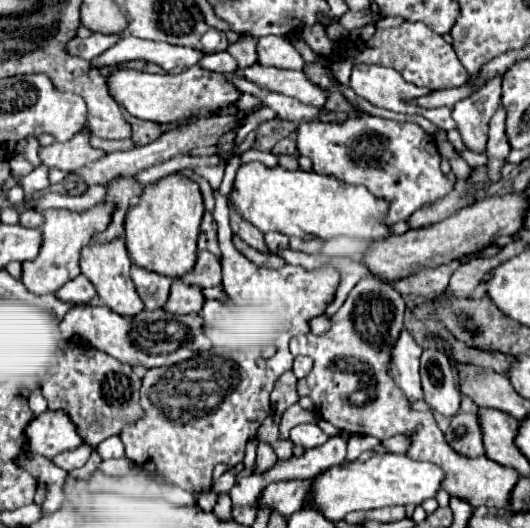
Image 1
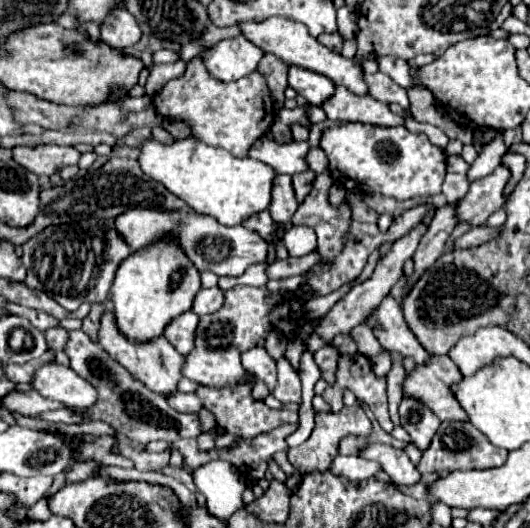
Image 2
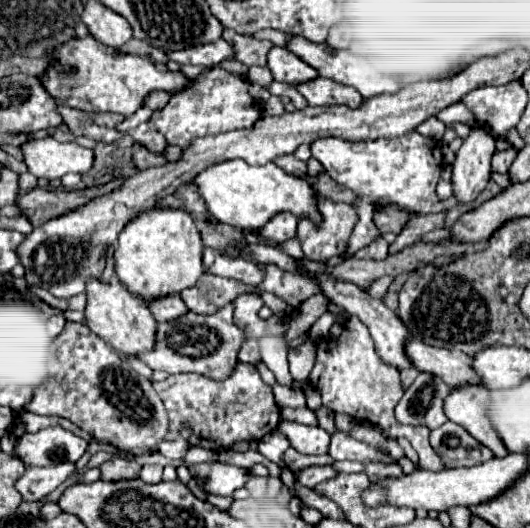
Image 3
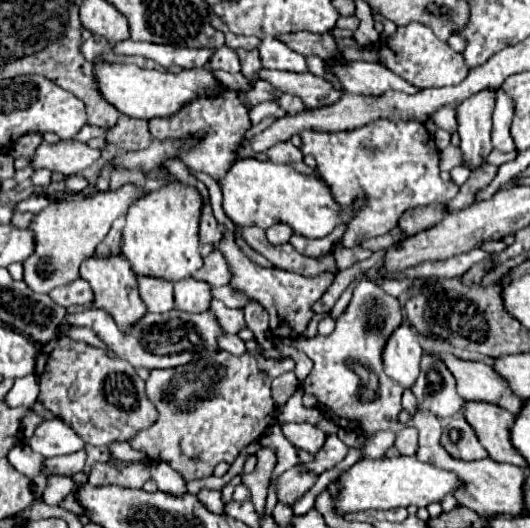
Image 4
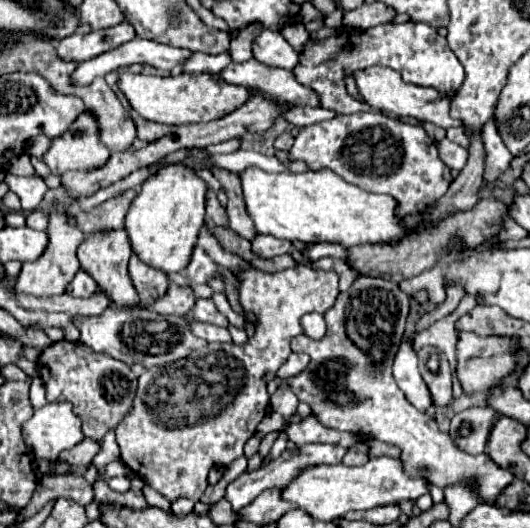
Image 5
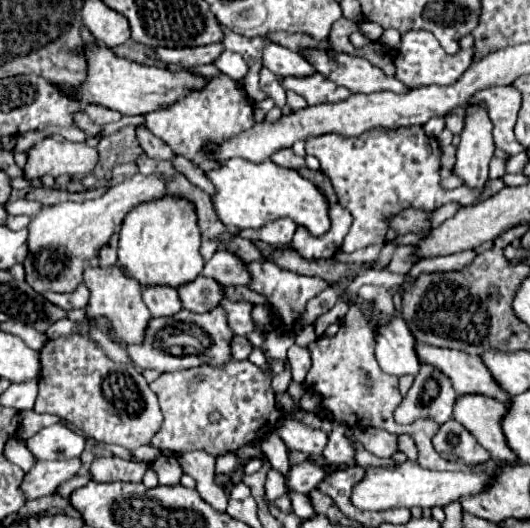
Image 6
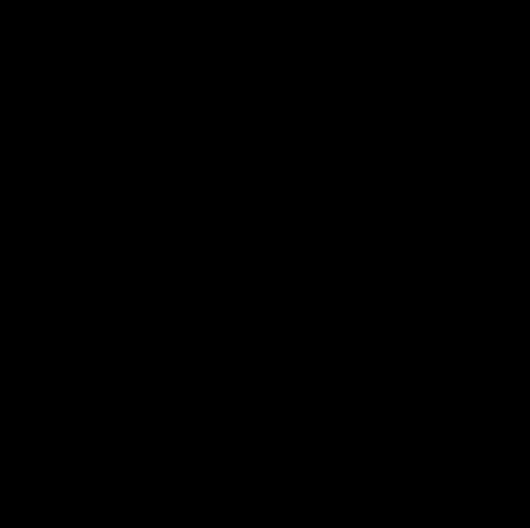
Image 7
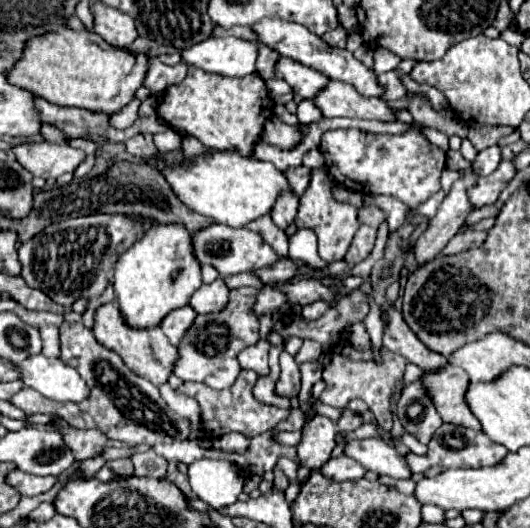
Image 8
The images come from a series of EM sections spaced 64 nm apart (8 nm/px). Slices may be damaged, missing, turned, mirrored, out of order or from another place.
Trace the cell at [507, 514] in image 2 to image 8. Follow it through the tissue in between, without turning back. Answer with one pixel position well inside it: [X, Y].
[491, 521]

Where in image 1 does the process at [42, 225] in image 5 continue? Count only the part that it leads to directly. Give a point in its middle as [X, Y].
[31, 219]

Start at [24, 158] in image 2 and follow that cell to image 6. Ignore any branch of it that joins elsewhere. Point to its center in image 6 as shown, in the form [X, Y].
[48, 157]

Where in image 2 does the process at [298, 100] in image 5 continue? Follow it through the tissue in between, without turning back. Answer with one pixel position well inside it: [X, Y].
[345, 107]

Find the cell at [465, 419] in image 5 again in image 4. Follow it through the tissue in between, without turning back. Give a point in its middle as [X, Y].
[458, 439]

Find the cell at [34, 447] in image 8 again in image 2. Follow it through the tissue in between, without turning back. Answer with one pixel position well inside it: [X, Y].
[23, 453]

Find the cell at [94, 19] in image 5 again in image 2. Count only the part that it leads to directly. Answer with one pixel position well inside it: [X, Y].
[124, 32]

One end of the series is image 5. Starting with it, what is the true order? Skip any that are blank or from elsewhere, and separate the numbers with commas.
5, 1, 4, 6, 3, 8, 2

